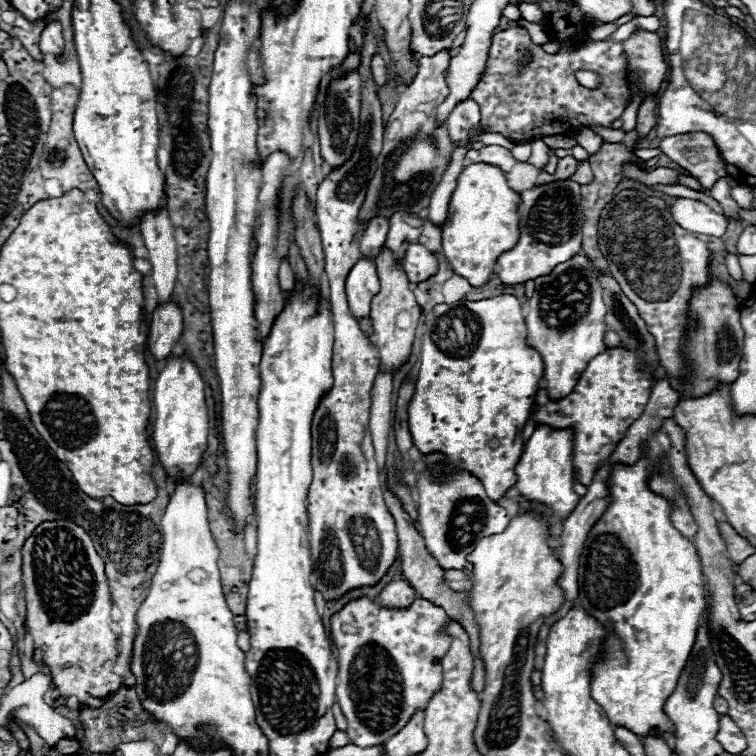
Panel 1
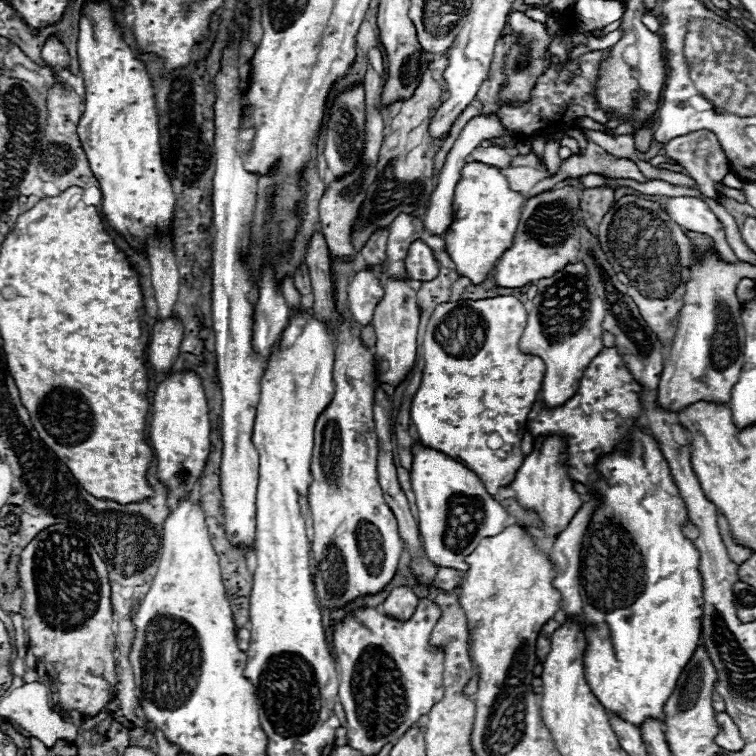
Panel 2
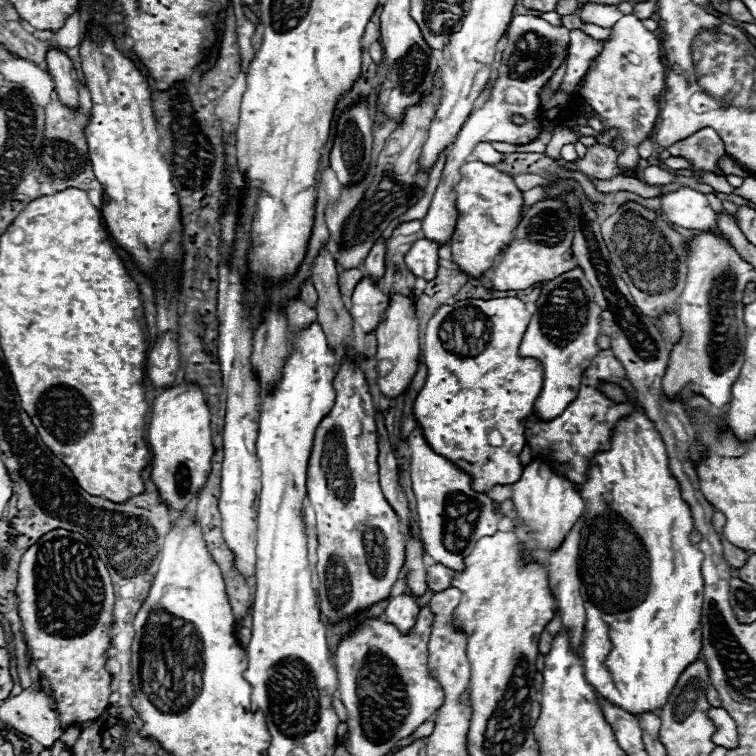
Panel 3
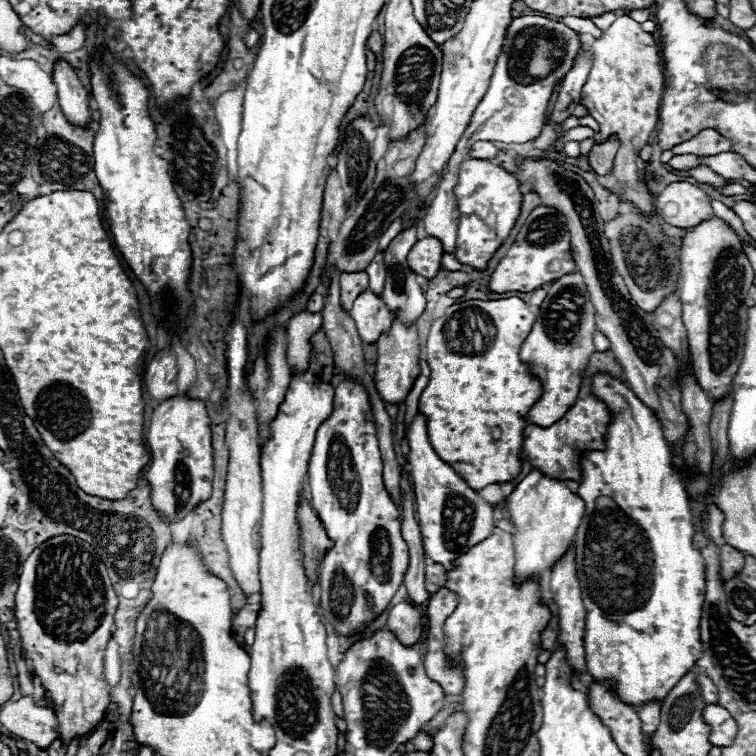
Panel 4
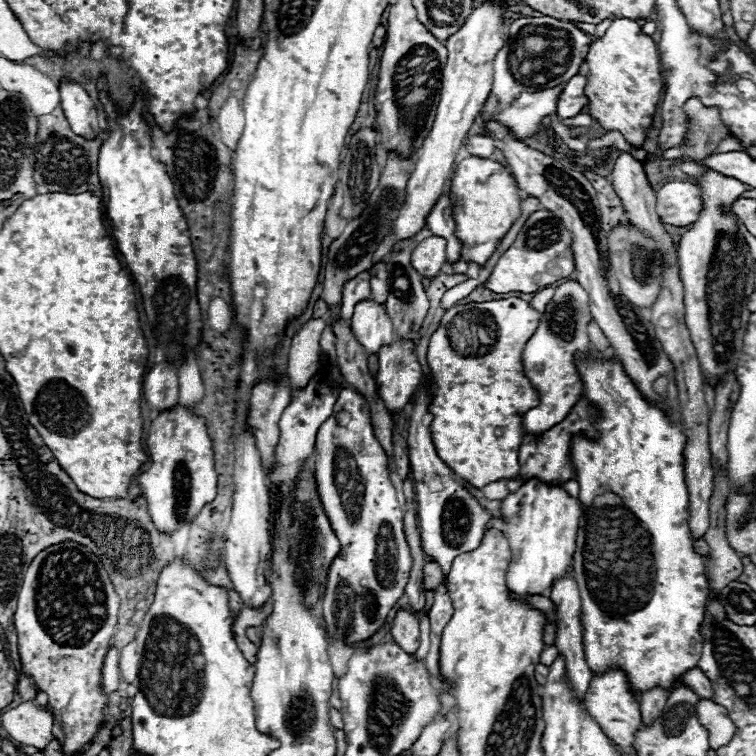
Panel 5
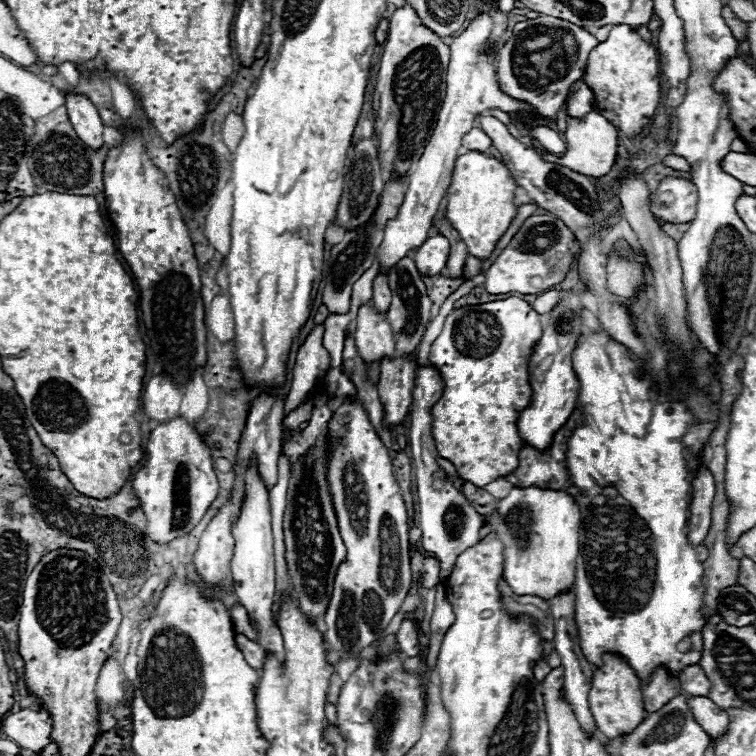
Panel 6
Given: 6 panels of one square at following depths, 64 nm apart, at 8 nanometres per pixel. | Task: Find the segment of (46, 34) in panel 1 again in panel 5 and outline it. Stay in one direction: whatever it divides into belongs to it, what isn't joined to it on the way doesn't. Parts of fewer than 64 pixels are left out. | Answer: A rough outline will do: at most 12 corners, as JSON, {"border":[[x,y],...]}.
{"border":[[62,80],[60,106],[72,130],[98,138],[96,106],[88,92]]}

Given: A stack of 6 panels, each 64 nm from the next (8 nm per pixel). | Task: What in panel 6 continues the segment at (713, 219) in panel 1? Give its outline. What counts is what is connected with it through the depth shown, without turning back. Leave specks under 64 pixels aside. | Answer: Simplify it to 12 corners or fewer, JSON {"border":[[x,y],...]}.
{"border":[[666,176],[652,194],[652,214],[692,222],[696,186]]}

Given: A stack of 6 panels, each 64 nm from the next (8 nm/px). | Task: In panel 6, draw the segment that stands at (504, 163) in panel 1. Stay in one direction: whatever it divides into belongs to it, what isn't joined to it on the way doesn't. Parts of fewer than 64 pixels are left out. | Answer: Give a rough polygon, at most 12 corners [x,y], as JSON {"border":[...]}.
{"border":[[472,128],[462,146],[466,150],[486,152],[492,140],[480,130]]}

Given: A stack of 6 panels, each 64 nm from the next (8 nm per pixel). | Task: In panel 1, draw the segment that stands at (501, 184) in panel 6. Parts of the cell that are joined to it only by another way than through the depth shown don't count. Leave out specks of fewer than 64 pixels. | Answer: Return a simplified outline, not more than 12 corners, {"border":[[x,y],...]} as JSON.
{"border":[[468,164],[442,250],[486,284],[520,238],[520,194],[504,172]]}

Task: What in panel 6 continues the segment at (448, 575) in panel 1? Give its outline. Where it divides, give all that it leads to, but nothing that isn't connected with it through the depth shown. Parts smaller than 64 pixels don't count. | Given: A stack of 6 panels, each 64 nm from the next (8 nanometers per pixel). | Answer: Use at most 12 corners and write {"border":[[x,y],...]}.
{"border":[[422,560],[422,586],[436,586],[440,582],[438,560]]}

